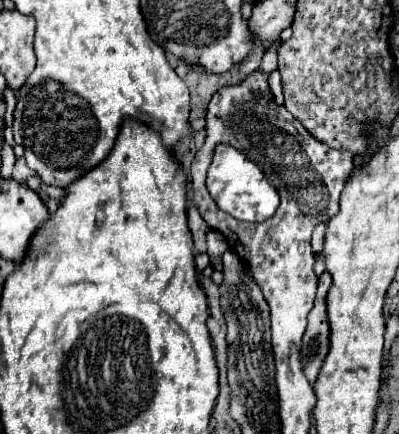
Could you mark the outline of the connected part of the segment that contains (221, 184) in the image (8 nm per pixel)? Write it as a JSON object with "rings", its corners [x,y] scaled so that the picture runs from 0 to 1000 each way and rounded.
{"rings":[[[544,341],[544,355],[534,359],[534,373],[519,401],[519,433],[559,488],[619,512],[669,507],[702,468],[694,438],[684,438],[684,429],[664,415],[664,401],[649,392],[649,382],[619,369],[614,355],[584,341]]]}

